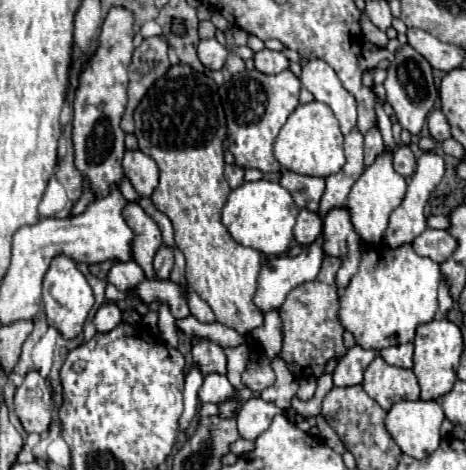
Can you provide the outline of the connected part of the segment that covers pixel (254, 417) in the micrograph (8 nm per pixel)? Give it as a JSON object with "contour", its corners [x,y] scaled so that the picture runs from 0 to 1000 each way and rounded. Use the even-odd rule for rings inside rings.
{"contour":[[[532,849],[506,887],[515,930],[549,934],[558,921],[567,921],[579,909],[588,883],[599,879],[607,874],[584,857],[571,857],[567,849]]]}

